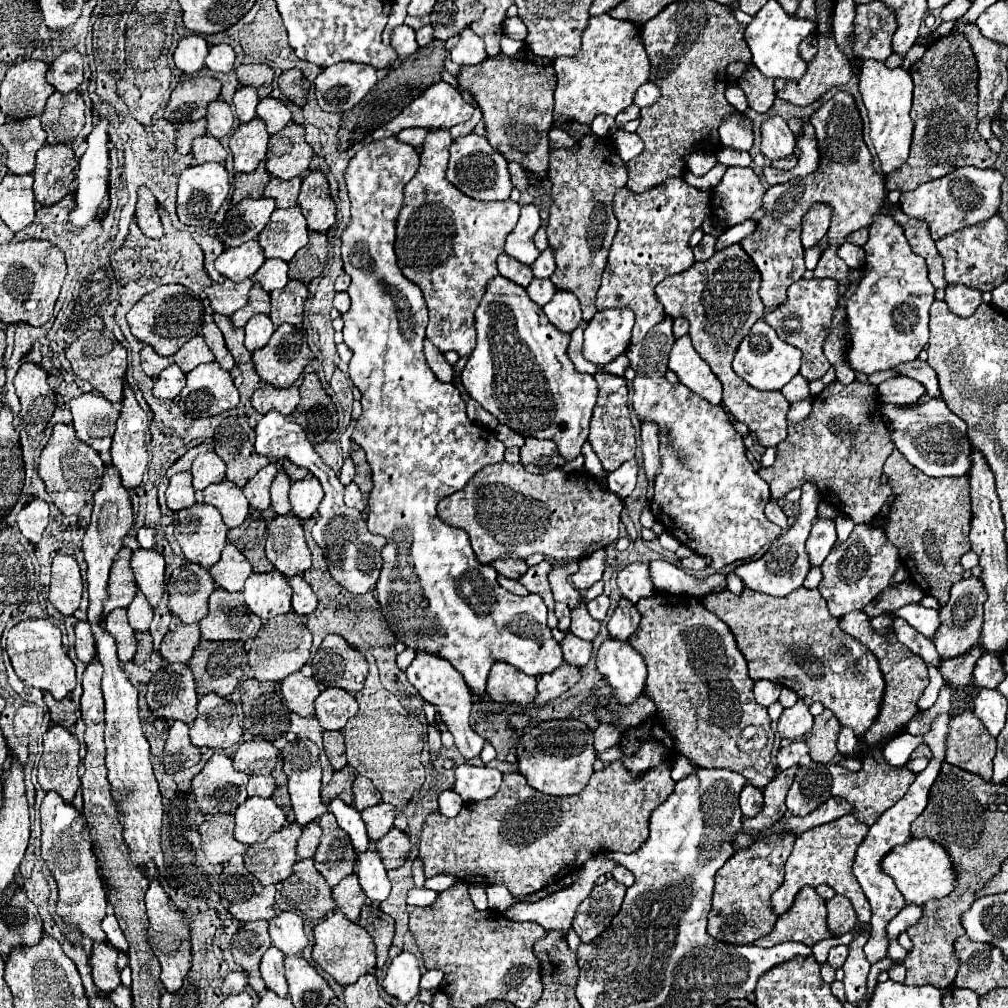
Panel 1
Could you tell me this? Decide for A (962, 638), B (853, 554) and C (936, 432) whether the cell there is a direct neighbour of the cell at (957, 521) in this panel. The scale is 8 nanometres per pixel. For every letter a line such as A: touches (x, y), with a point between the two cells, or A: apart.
A: touches (949, 593)
B: touches (889, 540)
C: touches (922, 471)

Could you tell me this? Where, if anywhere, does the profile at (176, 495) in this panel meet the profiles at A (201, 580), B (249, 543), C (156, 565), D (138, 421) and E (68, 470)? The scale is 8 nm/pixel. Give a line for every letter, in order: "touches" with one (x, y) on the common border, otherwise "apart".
A: apart
B: apart
C: apart
D: apart
E: apart

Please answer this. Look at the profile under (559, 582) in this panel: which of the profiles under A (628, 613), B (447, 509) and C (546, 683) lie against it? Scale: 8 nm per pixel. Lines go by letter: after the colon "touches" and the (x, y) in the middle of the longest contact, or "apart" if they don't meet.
A: apart
B: touches (565, 561)
C: apart

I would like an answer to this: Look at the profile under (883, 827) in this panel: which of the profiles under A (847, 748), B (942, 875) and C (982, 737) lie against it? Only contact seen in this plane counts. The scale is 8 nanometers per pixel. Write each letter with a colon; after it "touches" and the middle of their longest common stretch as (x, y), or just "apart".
A: apart
B: touches (890, 875)
C: touches (946, 738)

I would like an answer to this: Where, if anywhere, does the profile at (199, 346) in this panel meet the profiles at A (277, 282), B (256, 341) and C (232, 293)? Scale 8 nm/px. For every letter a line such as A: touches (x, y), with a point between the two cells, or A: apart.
A: apart
B: apart
C: apart

